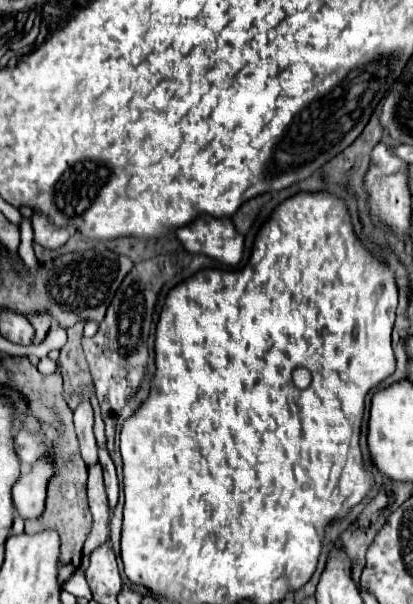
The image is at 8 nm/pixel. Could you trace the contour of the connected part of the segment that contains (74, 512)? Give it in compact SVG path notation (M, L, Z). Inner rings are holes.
M69 412L69 418L65 418L61 414L61 420L65 424L65 436L57 446L57 474L51 478L51 482L47 486L45 510L39 518L25 522L27 534L35 534L45 528L55 528L59 532L59 536L61 536L61 564L59 564L61 582L65 582L81 566L81 548L83 548L83 542L85 542L87 534L91 532L91 524L93 524L91 512L87 506L87 492L85 492L87 468L79 456L79 444L77 444L77 436L73 432L71 416L73 416L73 412Z

